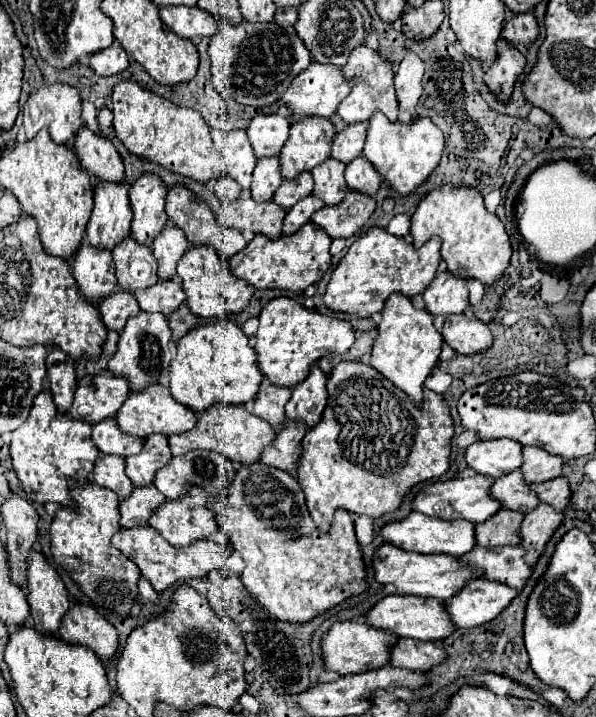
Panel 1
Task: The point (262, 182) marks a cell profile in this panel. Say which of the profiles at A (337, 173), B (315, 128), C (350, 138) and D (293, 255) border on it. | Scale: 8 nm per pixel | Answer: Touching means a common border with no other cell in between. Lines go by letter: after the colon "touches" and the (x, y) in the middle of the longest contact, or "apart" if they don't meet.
A: apart
B: touches (280, 167)
C: apart
D: apart

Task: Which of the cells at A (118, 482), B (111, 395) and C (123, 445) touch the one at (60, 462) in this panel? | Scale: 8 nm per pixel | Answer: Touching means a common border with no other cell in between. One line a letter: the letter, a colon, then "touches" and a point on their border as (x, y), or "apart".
A: touches (94, 466)
B: touches (79, 418)
C: touches (93, 442)

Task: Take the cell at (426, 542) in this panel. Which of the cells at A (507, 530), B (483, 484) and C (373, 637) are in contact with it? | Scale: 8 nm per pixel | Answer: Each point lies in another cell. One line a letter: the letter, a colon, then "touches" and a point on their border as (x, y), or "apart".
A: touches (473, 534)
B: touches (443, 519)
C: apart

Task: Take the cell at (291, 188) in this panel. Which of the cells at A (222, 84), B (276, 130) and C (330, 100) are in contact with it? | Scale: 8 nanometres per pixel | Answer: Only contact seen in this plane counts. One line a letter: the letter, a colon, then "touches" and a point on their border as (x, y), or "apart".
A: apart
B: apart
C: apart

